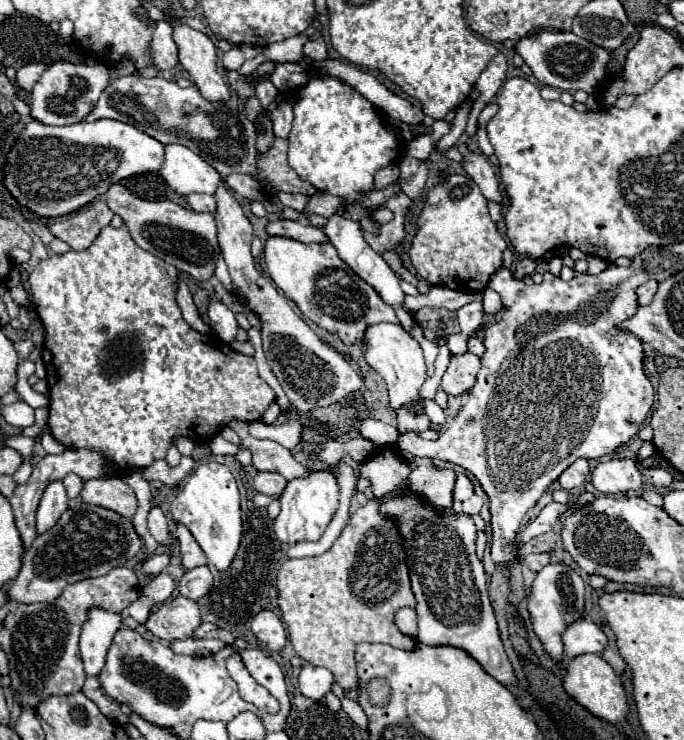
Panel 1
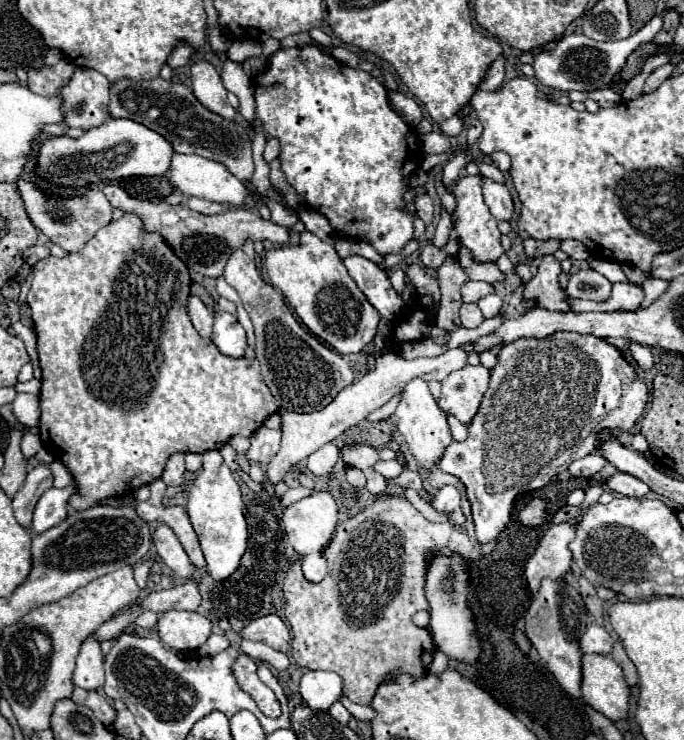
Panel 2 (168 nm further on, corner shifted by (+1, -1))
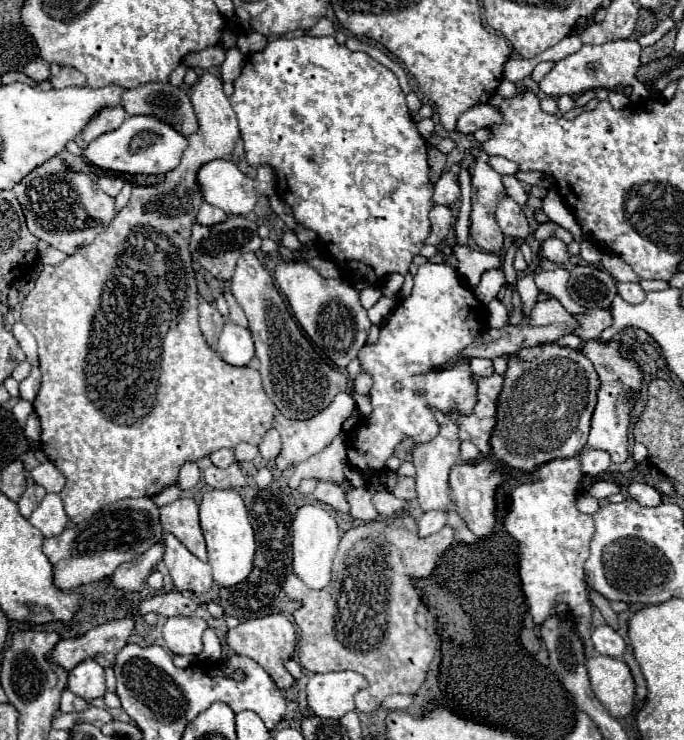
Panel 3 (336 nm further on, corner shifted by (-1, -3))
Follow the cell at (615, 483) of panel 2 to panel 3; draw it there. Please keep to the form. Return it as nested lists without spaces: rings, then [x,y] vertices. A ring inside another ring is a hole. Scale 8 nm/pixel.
[[[632,483],[632,485],[626,487],[626,491],[628,491],[628,495],[630,495],[634,501],[638,501],[640,505],[654,507],[654,505],[662,503],[660,493],[658,493],[654,487],[646,485],[646,483]]]

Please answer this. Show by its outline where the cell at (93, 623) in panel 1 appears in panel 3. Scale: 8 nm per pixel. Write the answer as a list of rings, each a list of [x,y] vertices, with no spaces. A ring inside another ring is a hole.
[[[84,659],[78,663],[68,677],[68,689],[76,693],[78,697],[92,701],[96,697],[102,697],[106,693],[106,683],[104,683],[104,669],[100,663],[94,659]]]

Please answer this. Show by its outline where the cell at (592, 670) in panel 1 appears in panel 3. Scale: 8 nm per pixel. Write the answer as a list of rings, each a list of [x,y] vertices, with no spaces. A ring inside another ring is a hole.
[[[592,655],[586,667],[596,699],[612,717],[626,717],[634,709],[634,681],[628,665],[622,659]]]

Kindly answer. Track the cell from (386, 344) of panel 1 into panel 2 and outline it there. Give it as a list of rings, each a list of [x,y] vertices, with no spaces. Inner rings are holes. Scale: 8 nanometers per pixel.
[[[414,379],[404,387],[404,397],[394,415],[396,415],[398,433],[400,433],[402,441],[406,443],[408,451],[414,455],[416,463],[422,469],[430,469],[430,467],[438,465],[440,457],[444,455],[444,449],[452,443],[452,435],[450,435],[450,427],[446,421],[446,413],[438,407],[436,399],[428,391],[426,381]]]

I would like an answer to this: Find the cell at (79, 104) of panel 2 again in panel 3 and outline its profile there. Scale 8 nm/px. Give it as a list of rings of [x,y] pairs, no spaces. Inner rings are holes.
[[[116,105],[116,107],[104,107],[104,109],[100,109],[100,111],[90,119],[90,123],[86,125],[86,129],[82,131],[82,139],[84,139],[86,143],[90,143],[90,141],[94,141],[98,135],[108,133],[108,131],[114,131],[114,129],[118,129],[118,127],[122,125],[122,121],[124,121],[126,117],[128,117],[128,115],[126,115],[126,111],[124,111],[120,105]]]

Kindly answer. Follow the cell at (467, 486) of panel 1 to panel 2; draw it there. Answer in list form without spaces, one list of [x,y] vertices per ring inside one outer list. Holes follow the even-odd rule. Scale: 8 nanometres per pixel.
[[[452,485],[442,487],[442,489],[436,493],[436,497],[434,497],[434,501],[432,501],[432,507],[434,507],[438,513],[450,513],[450,511],[458,509],[458,507],[460,507],[460,493],[458,493],[458,489],[452,487]]]

